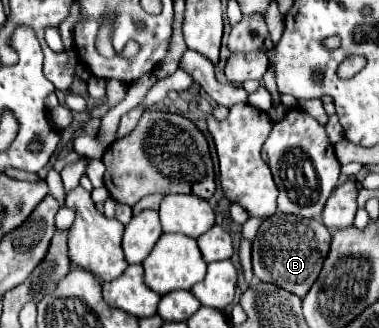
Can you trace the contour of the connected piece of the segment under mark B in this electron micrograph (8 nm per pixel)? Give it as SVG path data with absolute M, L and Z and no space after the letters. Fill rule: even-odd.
M275 213L265 217L253 239L253 275L265 283L283 287L299 297L315 283L323 259L327 257L331 231L317 219L303 219L301 215Z

